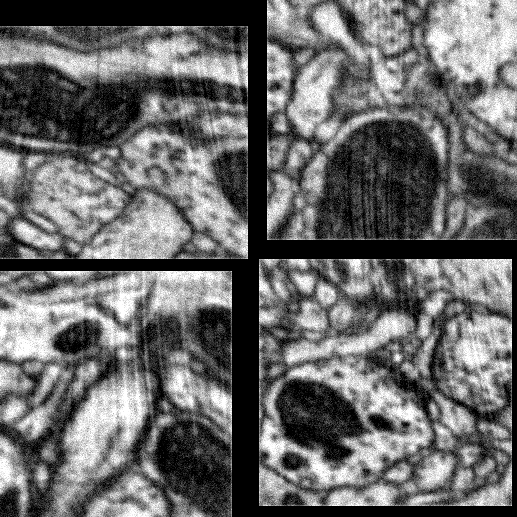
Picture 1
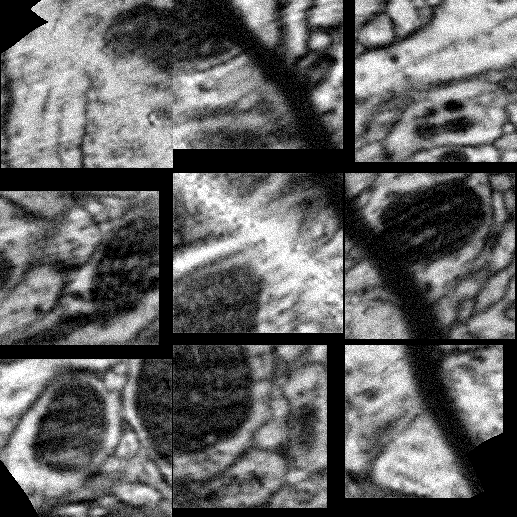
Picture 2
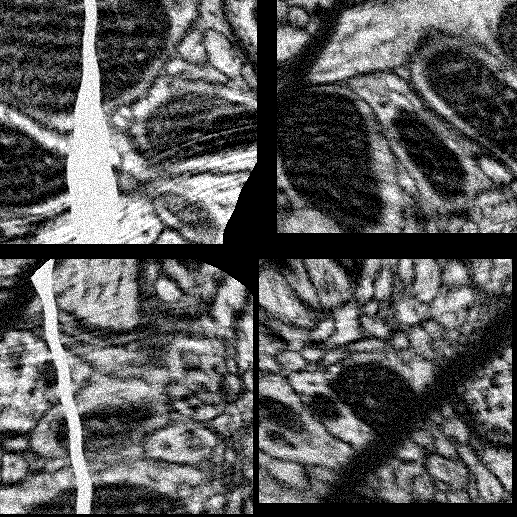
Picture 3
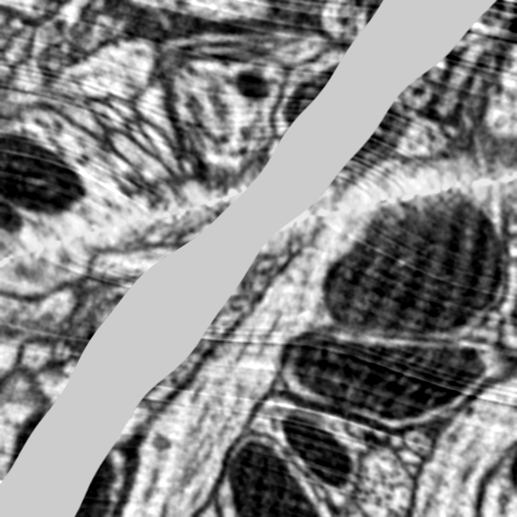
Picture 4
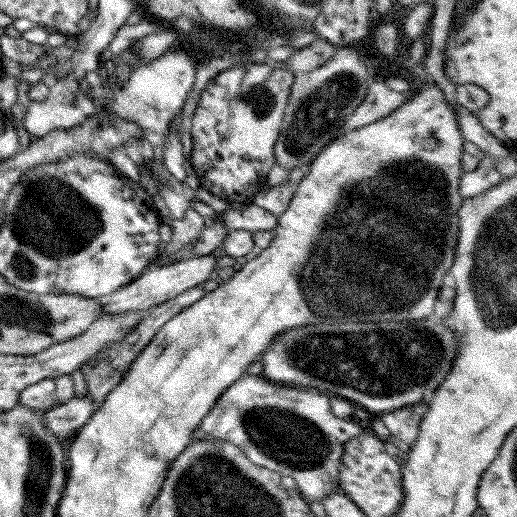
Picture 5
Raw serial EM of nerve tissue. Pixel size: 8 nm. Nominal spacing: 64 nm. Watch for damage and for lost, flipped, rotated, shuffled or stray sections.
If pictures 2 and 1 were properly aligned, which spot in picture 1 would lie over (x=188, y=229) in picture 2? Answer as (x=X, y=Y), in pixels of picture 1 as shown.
(x=73, y=91)

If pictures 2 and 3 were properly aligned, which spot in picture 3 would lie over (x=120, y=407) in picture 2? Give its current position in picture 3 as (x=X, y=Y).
(x=145, y=98)

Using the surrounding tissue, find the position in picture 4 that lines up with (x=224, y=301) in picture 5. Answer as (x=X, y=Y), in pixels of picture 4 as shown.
(x=258, y=319)

